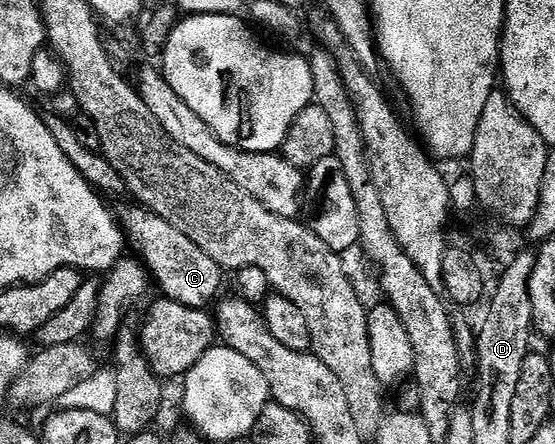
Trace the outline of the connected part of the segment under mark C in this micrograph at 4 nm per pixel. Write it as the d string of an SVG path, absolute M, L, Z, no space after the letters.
M130 203L117 209L117 220L126 236L135 244L138 256L141 258L148 274L159 280L163 288L162 296L169 301L176 301L190 309L206 310L216 304L219 292L223 289L225 270L218 265L189 235L181 235L173 223L165 223L157 214L150 213L138 203Z

